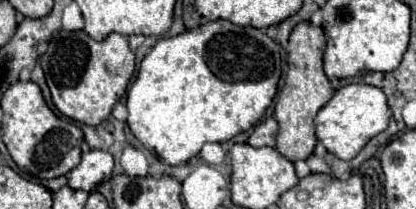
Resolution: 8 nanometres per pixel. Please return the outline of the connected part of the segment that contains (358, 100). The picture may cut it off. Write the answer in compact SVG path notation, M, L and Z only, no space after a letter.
M347 84L339 88L333 98L319 110L315 118L317 140L341 160L351 160L359 150L377 134L381 134L391 120L391 108L387 106L387 96L377 86L367 84Z

